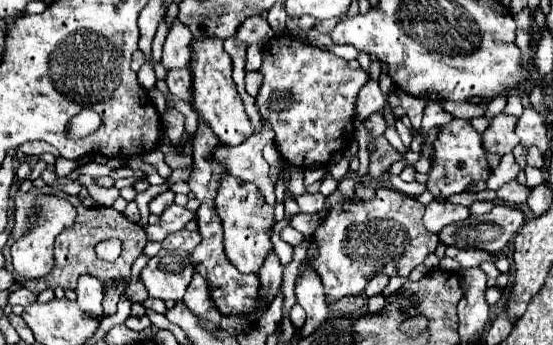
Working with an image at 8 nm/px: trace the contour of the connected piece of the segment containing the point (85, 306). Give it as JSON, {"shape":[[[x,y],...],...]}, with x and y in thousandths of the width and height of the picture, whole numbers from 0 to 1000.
{"shape":[[[146,797],[146,809],[139,814],[136,832],[139,849],[139,878],[154,907],[168,907],[168,913],[183,913],[186,890],[186,820],[168,803],[168,797]]]}

